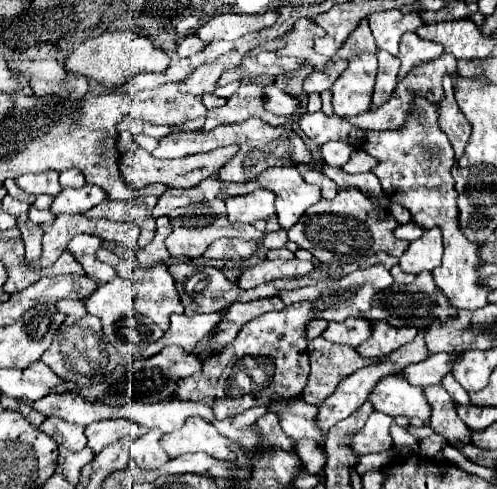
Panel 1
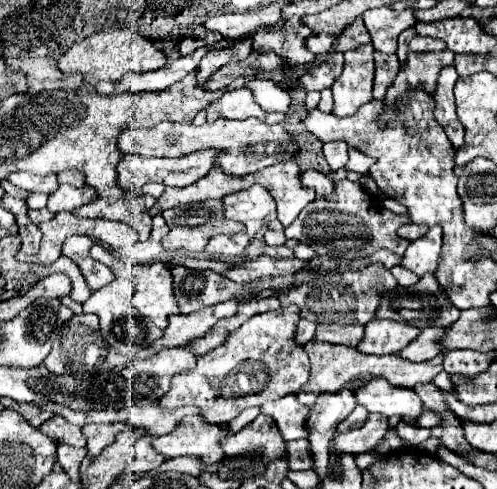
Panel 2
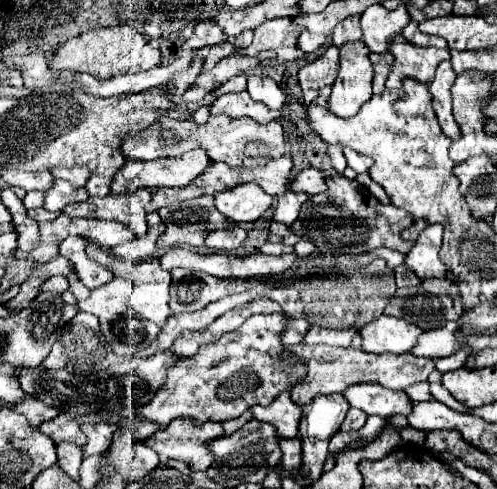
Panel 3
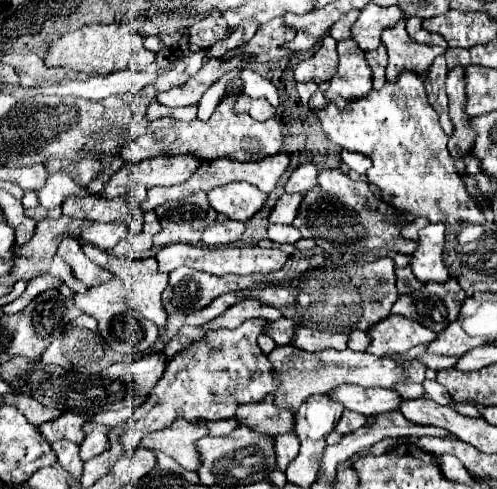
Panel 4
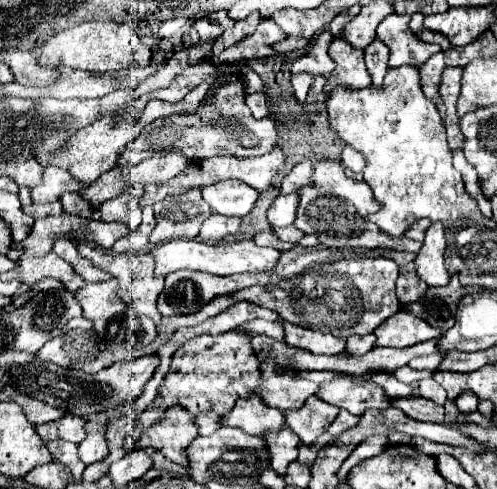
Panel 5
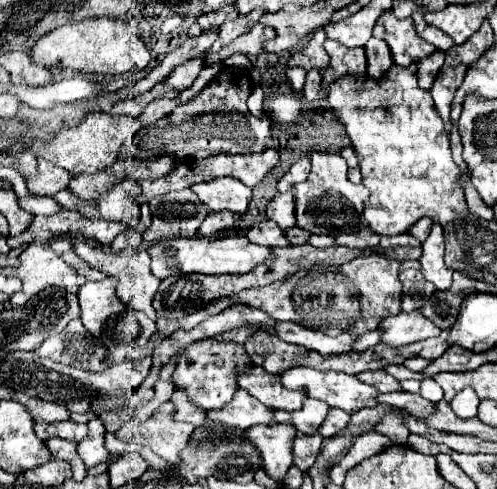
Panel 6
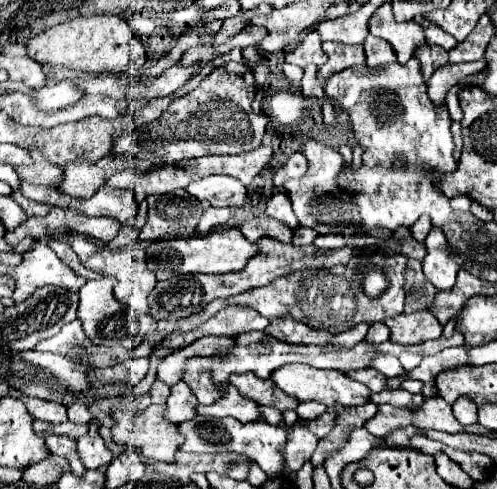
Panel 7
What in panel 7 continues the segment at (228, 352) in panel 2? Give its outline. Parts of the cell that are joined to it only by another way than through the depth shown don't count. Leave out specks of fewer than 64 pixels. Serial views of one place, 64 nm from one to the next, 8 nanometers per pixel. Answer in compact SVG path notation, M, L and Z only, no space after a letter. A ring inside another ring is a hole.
M198 356L186 362L182 380L190 386L200 404L214 404L222 398L222 384L212 378L212 360L208 356Z

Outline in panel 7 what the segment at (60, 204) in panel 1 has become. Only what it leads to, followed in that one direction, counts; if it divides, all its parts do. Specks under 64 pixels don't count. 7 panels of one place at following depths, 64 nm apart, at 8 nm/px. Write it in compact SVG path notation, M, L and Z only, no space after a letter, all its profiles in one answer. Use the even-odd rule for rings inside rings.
M38 150L30 152L32 154L32 164L30 166L18 166L16 172L22 180L30 182L30 184L38 184L38 186L46 186L46 188L56 188L56 184L60 184L60 176L62 176L62 168L48 162Z

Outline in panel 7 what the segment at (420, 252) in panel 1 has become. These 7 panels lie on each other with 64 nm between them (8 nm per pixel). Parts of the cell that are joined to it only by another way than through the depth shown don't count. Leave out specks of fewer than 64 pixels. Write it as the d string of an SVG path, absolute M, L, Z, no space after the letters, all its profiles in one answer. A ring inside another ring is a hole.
M432 228L428 238L424 240L424 246L428 250L426 258L422 260L424 276L438 288L438 290L450 290L456 282L456 274L462 266L460 256L452 254L448 248L448 242L444 238L444 232L440 228Z

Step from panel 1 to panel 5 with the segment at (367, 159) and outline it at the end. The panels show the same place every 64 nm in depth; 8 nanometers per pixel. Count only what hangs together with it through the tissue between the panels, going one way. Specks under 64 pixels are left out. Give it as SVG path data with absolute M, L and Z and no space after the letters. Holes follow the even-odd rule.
M346 145L342 151L341 162L346 168L356 173L362 172L366 166L364 156L349 145Z

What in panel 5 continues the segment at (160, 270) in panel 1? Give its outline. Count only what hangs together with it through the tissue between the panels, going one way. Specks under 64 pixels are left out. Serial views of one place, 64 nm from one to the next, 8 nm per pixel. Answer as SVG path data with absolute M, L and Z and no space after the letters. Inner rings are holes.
M78 244L78 250L82 256L92 260L98 268L110 272L114 278L120 280L120 298L128 304L128 308L148 316L154 324L160 324L162 314L156 308L156 300L164 288L164 278L154 276L154 258L150 254L120 254L120 256L116 256L116 254L102 252L102 250L94 248L92 244Z

